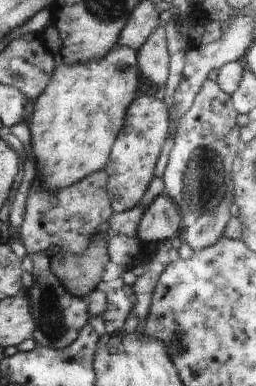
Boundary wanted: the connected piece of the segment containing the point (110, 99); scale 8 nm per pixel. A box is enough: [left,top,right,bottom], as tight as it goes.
[29,44,143,192]

